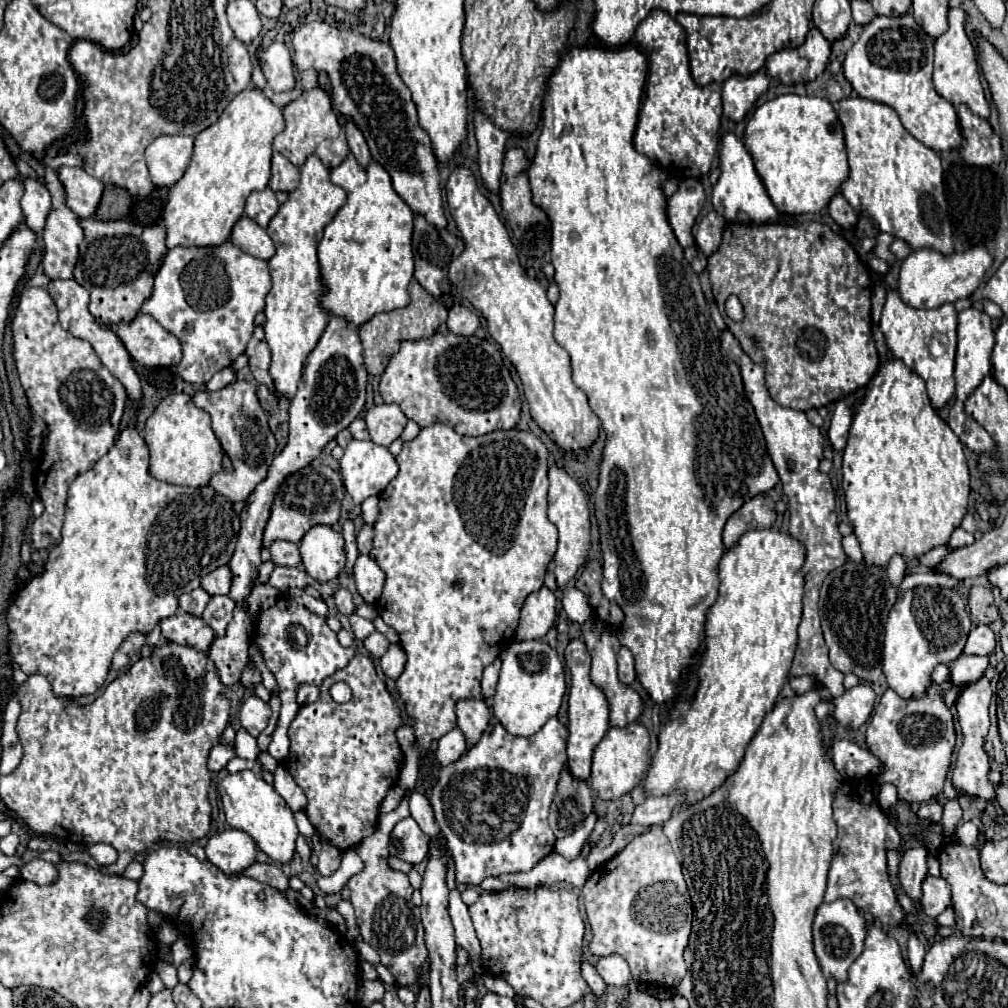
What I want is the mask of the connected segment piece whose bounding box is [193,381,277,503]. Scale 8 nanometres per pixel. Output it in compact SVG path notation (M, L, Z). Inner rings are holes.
M235 381L235 383L225 385L219 391L199 389L193 395L193 403L211 415L213 431L215 431L217 439L221 441L221 445L229 447L229 459L231 459L233 469L235 469L233 475L229 475L227 471L217 473L209 481L209 485L233 503L245 501L253 493L255 485L265 479L267 469L269 469L273 455L275 455L275 447L277 447L275 437L267 425L267 415L263 413L259 399L255 395L255 387L247 381ZM243 441L245 441L245 449L243 449Z

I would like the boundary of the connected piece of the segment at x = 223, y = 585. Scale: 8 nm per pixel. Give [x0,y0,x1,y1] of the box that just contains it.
[201,567,231,595]

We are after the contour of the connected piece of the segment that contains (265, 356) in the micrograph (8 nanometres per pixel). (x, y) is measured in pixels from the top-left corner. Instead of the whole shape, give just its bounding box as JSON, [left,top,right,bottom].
[247,327,283,397]

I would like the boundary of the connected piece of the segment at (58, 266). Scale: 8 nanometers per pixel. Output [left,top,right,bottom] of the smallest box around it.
[43,169,83,279]

